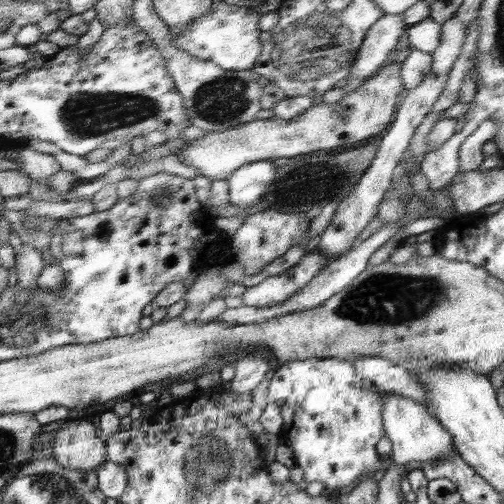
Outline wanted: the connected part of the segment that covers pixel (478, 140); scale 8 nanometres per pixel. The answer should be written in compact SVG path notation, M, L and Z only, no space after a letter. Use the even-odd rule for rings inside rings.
M486 120L480 124L470 136L461 143L459 172L470 172L476 170L485 157L482 154L482 146L495 135L496 124L493 120Z

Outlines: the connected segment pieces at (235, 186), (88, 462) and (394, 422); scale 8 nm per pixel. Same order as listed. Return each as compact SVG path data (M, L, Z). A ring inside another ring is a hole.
M273 161L246 164L226 179L230 204L240 208L258 204L276 180L275 165Z
M73 418L50 434L53 440L52 458L60 466L95 471L106 459L106 440L93 423Z
M379 391L384 402L383 425L388 440L392 442L392 460L398 464L416 466L422 462L445 460L449 454L455 452L451 432L430 412L419 403L402 395L388 395Z

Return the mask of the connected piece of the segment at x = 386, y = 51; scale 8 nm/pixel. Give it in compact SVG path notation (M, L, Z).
M387 14L367 32L356 62L352 64L352 83L359 83L373 76L390 54L397 48L398 40L404 30L403 14Z

